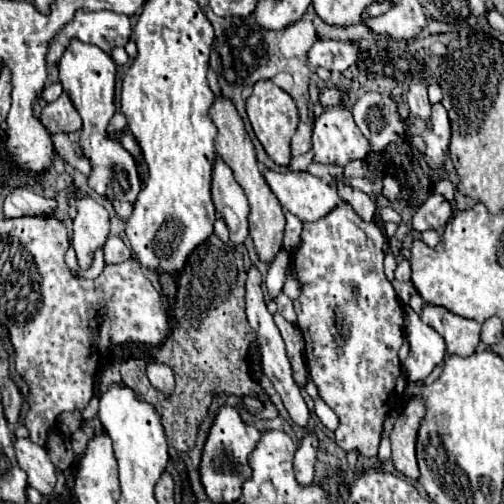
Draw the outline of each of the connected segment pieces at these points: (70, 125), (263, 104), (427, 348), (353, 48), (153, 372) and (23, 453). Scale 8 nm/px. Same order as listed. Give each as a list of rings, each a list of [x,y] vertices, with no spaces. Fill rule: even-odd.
[[[63,93],[57,101],[49,103],[43,109],[41,121],[51,133],[73,133],[81,129],[81,117],[71,105],[71,99],[67,97],[67,93]]]
[[[257,81],[255,87],[253,87],[251,97],[247,99],[247,115],[249,115],[249,121],[253,125],[253,131],[255,131],[257,139],[261,141],[263,149],[267,151],[267,155],[277,165],[287,167],[289,161],[291,161],[289,143],[291,143],[291,137],[293,137],[293,133],[297,129],[297,123],[299,123],[299,113],[297,113],[297,107],[295,107],[293,99],[283,89],[273,85],[271,81]]]
[[[405,305],[405,339],[411,345],[409,357],[403,363],[403,371],[409,381],[425,379],[437,365],[443,363],[443,337],[425,325],[409,305]]]
[[[321,41],[309,49],[309,67],[327,67],[329,71],[347,71],[357,63],[361,47],[355,41]]]
[[[147,365],[145,369],[151,385],[165,397],[169,397],[175,389],[175,375],[167,365]]]
[[[15,439],[13,447],[19,467],[29,477],[29,485],[41,495],[49,495],[55,487],[55,465],[51,463],[47,449],[31,439]]]

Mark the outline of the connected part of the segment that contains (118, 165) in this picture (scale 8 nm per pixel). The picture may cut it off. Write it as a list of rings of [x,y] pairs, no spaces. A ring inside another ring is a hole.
[[[107,123],[93,125],[93,127],[85,129],[81,139],[79,139],[81,153],[91,163],[91,175],[87,177],[87,183],[95,193],[99,193],[105,199],[127,201],[127,203],[133,205],[137,201],[139,191],[141,191],[141,181],[139,181],[139,175],[137,175],[137,167],[135,167],[133,157],[121,147],[121,143],[117,139],[109,137],[107,127],[109,127]]]

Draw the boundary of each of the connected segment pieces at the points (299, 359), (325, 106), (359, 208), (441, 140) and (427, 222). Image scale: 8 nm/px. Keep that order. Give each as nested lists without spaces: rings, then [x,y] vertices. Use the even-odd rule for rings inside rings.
[[[275,315],[275,323],[279,325],[279,331],[283,333],[283,341],[287,345],[287,357],[295,371],[293,377],[295,377],[297,385],[303,387],[307,381],[307,365],[305,365],[305,357],[303,357],[303,337],[299,333],[299,327],[293,323],[287,323],[279,315]]]
[[[325,87],[319,89],[319,103],[321,103],[321,115],[317,115],[315,125],[313,125],[313,153],[315,153],[315,163],[323,165],[339,165],[345,167],[347,163],[361,159],[365,161],[371,155],[371,145],[369,141],[361,135],[357,129],[353,115],[349,107],[343,103],[347,91],[339,87]]]
[[[345,185],[345,187],[341,187],[339,189],[339,197],[345,201],[345,203],[349,203],[351,207],[353,207],[353,211],[363,219],[363,221],[373,221],[373,215],[375,215],[375,201],[369,197],[369,195],[365,195],[363,191],[359,191],[359,189],[353,189],[353,187],[349,187],[349,185]]]
[[[441,103],[433,105],[433,117],[431,117],[431,127],[427,127],[423,121],[415,119],[413,115],[409,115],[409,119],[405,121],[407,125],[407,135],[413,137],[413,145],[423,151],[425,161],[429,163],[431,169],[441,169],[445,155],[447,155],[447,147],[449,147],[449,117],[447,111]]]
[[[431,193],[429,199],[413,215],[413,229],[417,229],[419,233],[427,229],[441,229],[449,221],[451,211],[451,203],[447,203],[441,195]]]

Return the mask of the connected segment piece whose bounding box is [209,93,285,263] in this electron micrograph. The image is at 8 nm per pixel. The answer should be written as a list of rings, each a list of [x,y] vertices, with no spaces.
[[[219,93],[215,95],[215,101],[209,109],[209,117],[217,127],[217,139],[215,139],[215,153],[219,155],[219,159],[231,167],[231,171],[235,173],[235,181],[243,187],[247,199],[249,199],[249,235],[253,239],[255,251],[259,255],[259,261],[263,263],[273,263],[273,259],[277,257],[277,253],[283,249],[283,233],[285,233],[285,215],[281,209],[279,199],[271,193],[265,177],[259,171],[257,165],[257,153],[255,147],[251,143],[251,139],[247,137],[245,125],[233,105],[233,101]]]

